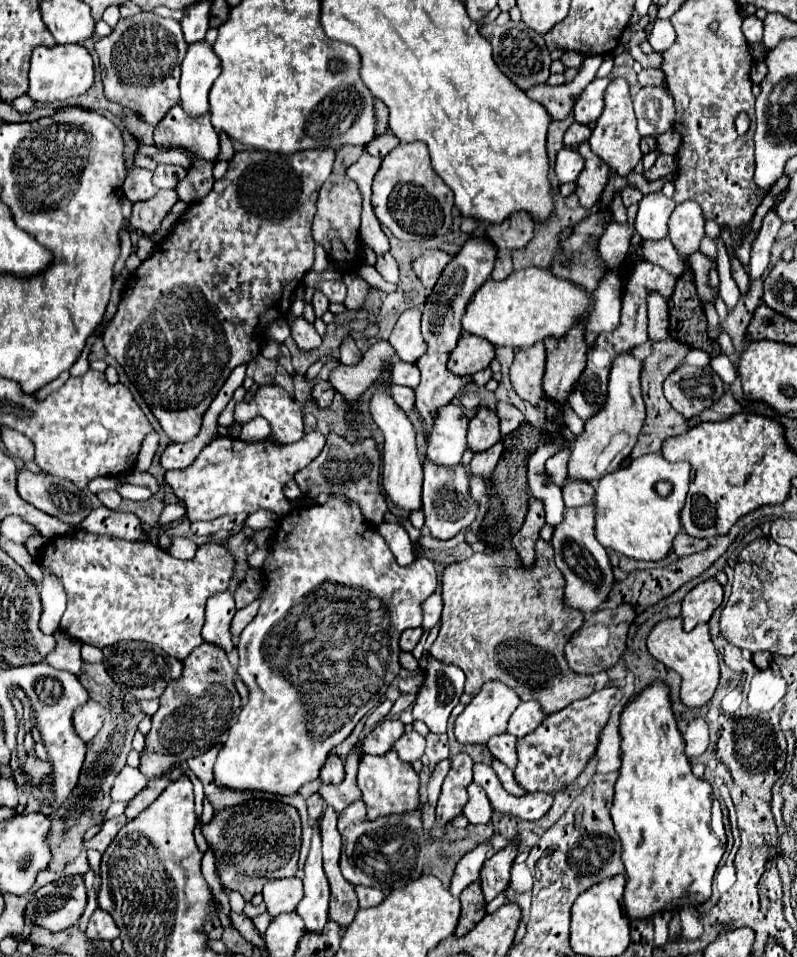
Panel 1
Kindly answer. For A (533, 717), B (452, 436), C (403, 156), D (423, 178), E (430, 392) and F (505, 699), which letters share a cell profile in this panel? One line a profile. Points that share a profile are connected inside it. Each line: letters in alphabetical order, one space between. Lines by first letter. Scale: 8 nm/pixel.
A
B
C D
E
F

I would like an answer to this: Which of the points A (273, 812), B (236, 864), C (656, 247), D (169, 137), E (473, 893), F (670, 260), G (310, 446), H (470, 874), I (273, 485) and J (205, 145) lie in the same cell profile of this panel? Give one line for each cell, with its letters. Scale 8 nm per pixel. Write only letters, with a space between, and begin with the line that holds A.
A B
C F
D J
E
G I
H

